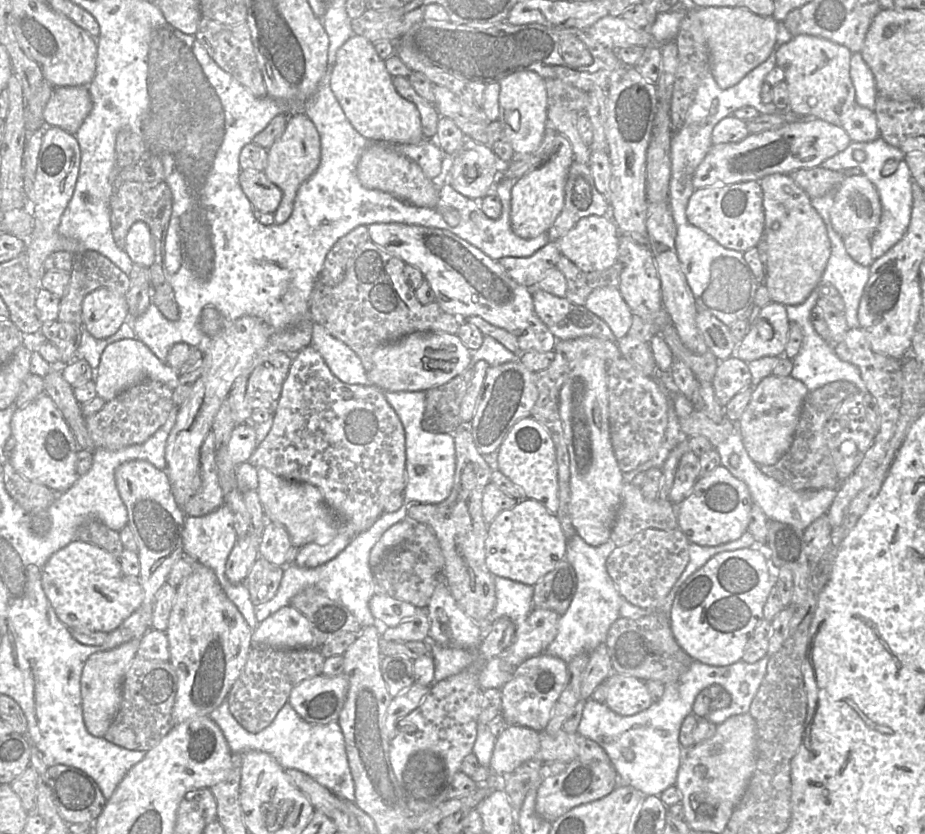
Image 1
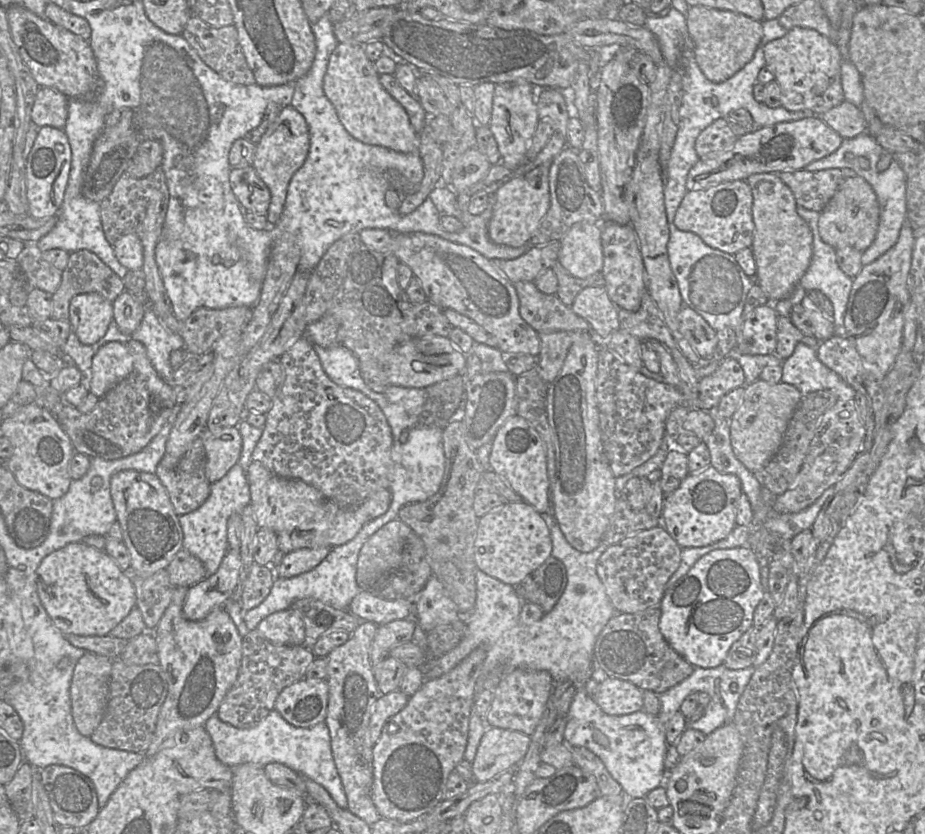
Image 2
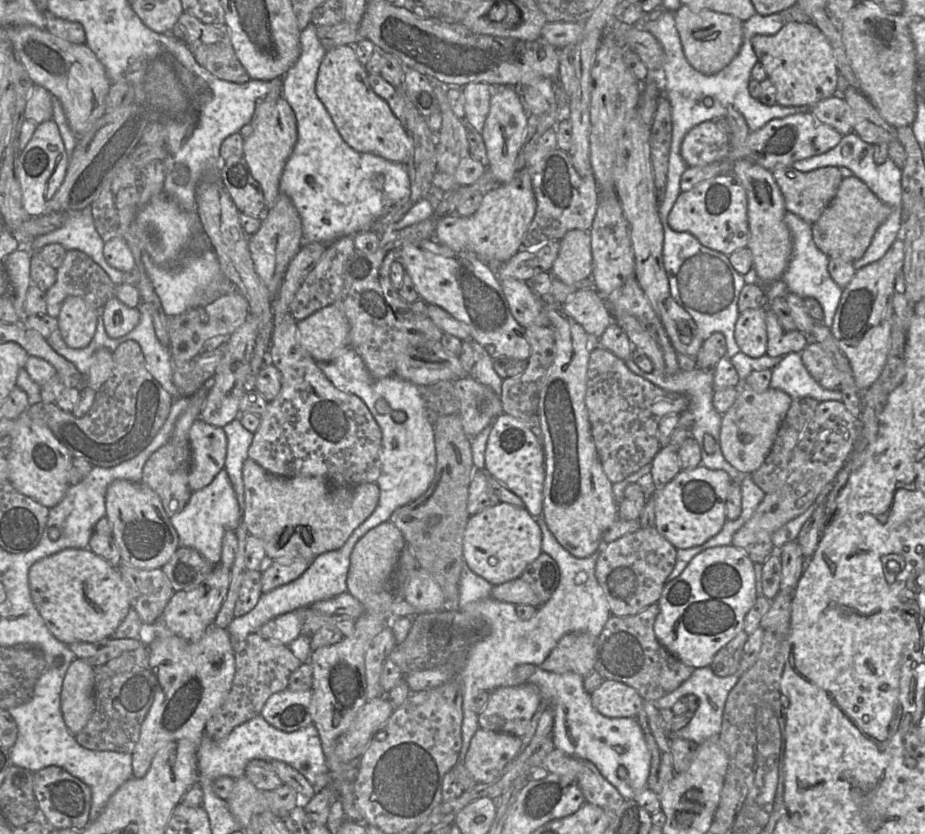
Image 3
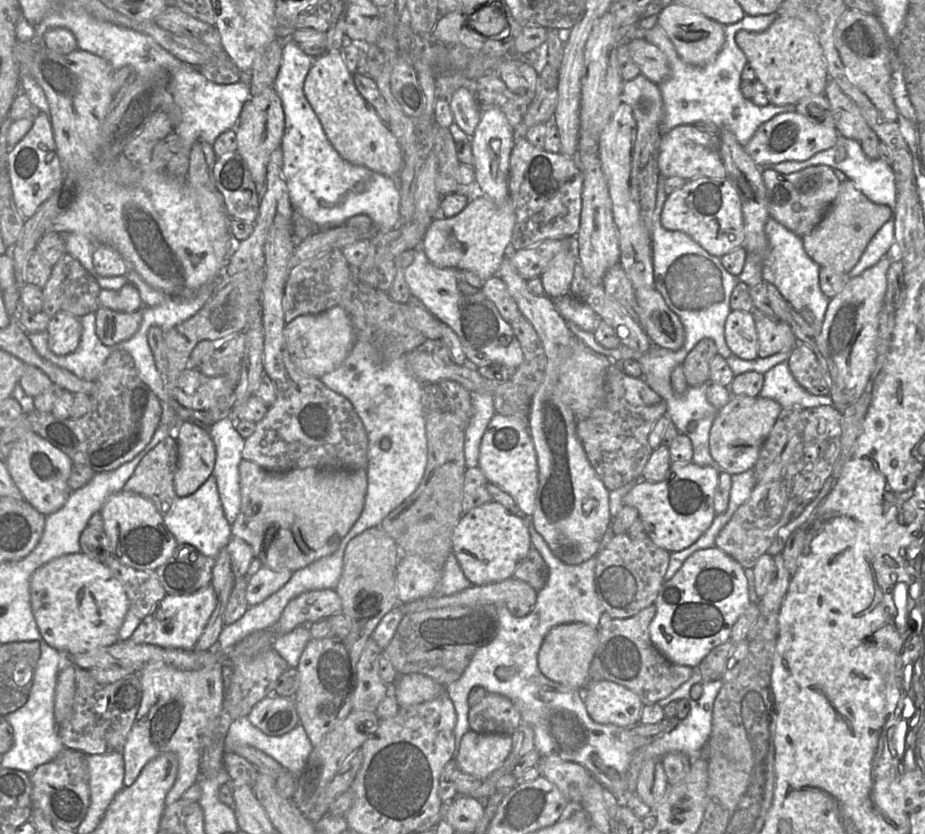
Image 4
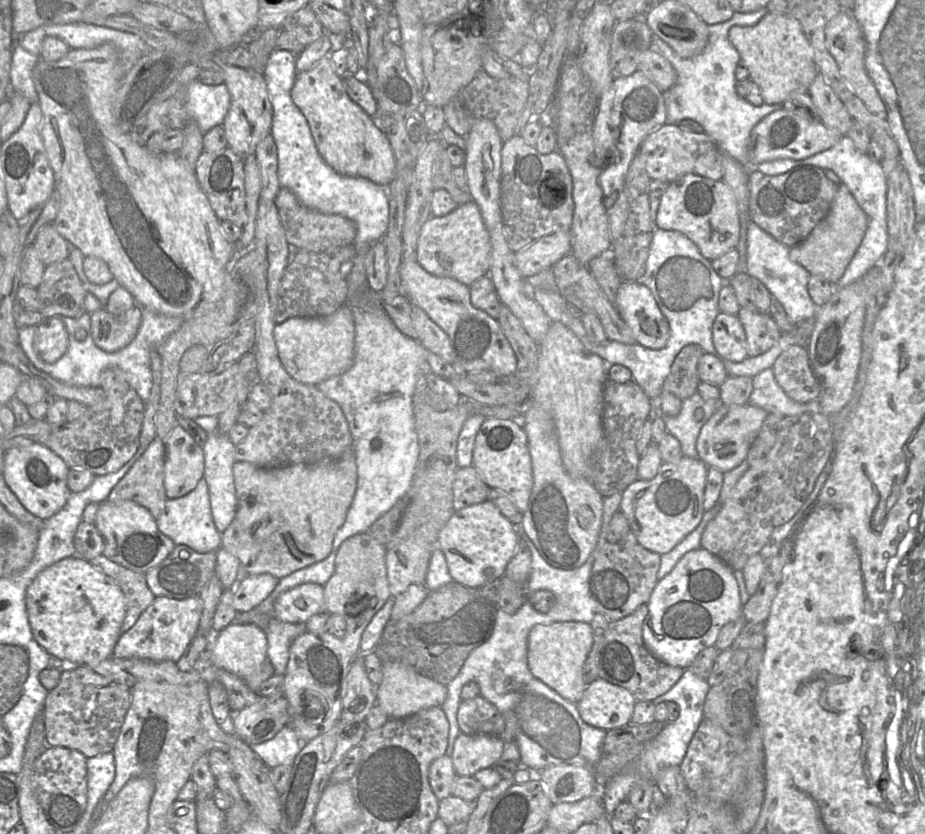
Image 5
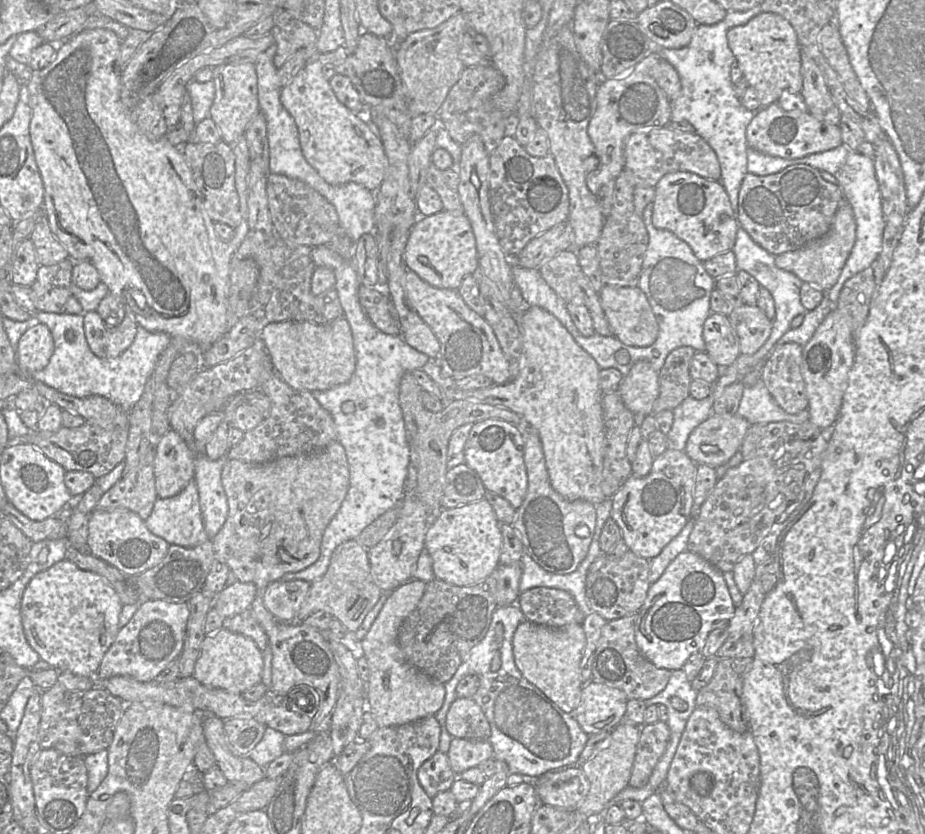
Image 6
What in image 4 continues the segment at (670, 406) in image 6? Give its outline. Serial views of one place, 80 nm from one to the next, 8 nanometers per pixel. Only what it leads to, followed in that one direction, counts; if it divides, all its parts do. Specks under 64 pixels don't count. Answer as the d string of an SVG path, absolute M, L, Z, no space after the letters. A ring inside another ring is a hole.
M708 338L701 340L692 348L681 364L687 388L708 382L710 362L717 354L715 342Z

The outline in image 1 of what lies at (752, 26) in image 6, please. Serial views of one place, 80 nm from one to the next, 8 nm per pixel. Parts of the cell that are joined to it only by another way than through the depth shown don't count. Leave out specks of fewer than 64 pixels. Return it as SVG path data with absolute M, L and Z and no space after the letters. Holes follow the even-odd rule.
M802 34L802 35L794 36L789 42L776 47L774 53L776 56L776 67L780 67L785 74L784 81L787 83L788 93L789 93L789 111L795 115L816 117L825 120L831 124L840 125L840 119L842 114L844 114L851 107L857 104L855 99L855 88L850 77L850 60L851 60L852 52L845 46L833 43L824 38Z

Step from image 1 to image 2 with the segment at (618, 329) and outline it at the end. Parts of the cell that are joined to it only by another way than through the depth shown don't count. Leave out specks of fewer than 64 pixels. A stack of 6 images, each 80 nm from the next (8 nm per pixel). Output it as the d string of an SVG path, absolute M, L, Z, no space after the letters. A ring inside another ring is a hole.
M604 286L584 288L570 308L588 322L591 333L598 339L606 339L619 329L619 308L610 300Z

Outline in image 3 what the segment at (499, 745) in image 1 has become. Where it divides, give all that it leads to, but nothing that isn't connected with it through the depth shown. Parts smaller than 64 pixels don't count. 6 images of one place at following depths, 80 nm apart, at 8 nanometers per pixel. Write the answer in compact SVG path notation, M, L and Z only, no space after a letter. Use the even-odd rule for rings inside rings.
M479 729L471 739L463 764L478 783L493 781L521 750L521 737Z

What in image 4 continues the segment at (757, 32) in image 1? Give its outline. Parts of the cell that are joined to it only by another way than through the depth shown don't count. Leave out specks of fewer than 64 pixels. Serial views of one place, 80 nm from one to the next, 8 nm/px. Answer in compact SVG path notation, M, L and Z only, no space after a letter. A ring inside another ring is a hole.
M671 3L658 14L658 22L676 48L681 59L692 66L711 64L725 43L725 27L703 14L678 3Z

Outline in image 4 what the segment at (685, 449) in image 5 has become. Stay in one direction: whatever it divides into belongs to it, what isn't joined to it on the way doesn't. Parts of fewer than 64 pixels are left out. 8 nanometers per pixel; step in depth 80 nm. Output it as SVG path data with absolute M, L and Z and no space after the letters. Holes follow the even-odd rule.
M670 375L669 382L663 383L662 386L654 386L652 390L667 403L667 411L664 416L670 419L679 434L685 435L691 440L693 446L693 463L699 466L717 467L715 460L709 452L709 433L718 412L707 399L709 384L710 382L706 382L697 387L688 387L684 394L677 394L672 387Z

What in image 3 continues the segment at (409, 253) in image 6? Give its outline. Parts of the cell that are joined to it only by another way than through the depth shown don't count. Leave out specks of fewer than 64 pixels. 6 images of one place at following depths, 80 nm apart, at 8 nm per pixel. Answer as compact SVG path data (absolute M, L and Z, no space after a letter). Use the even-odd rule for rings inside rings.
M528 169L505 184L482 195L477 211L468 217L445 215L435 226L434 239L456 254L473 255L480 261L497 268L520 250L522 238L534 215L536 199L532 177Z

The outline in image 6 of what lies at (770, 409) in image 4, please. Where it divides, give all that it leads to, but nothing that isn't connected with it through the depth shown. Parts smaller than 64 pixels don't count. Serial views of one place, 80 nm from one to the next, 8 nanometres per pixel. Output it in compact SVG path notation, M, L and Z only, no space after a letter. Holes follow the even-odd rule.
M737 413L711 415L690 434L684 452L698 465L719 467L740 450L751 426Z

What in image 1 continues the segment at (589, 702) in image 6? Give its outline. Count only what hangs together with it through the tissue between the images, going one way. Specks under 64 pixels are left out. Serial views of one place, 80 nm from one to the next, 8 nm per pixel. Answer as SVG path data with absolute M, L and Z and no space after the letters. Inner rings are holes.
M612 673L603 685L604 704L618 715L631 716L653 704L646 683L635 677Z

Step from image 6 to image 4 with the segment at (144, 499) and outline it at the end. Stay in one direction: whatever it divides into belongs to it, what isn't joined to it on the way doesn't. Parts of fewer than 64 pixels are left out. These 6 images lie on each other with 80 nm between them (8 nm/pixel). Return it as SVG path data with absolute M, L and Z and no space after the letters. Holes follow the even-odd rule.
M170 435L144 456L122 491L149 499L164 516L179 498L174 489L177 460L177 441Z

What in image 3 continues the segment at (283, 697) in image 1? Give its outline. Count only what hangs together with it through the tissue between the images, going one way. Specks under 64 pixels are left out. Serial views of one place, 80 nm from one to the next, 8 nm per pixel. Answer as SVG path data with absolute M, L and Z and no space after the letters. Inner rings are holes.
M252 633L244 640L234 643L235 675L231 688L205 725L204 734L213 741L221 741L238 725L260 716L268 698L287 689L290 675L302 664L288 645L263 638Z

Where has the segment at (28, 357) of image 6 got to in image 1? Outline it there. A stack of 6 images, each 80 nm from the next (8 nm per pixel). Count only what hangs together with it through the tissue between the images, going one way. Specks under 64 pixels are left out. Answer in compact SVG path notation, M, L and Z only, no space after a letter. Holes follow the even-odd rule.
M100 288L83 300L81 327L96 339L112 336L128 320L125 295Z

